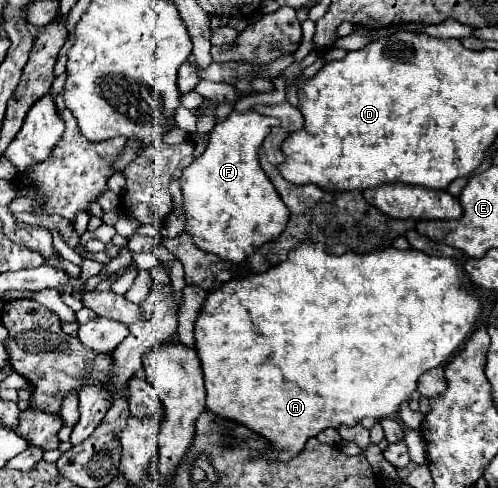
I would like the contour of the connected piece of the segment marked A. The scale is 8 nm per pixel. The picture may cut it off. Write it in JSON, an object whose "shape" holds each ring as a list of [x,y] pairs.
{"shape":[[[303,241],[295,249],[289,251],[287,261],[271,267],[265,273],[259,275],[247,275],[247,277],[233,277],[215,291],[207,293],[207,299],[199,311],[199,317],[195,321],[195,349],[201,359],[203,375],[205,375],[205,389],[207,389],[207,409],[215,413],[217,417],[237,421],[245,427],[249,427],[253,433],[265,437],[269,441],[269,449],[265,457],[271,457],[275,461],[289,461],[291,457],[299,455],[307,443],[307,439],[315,437],[327,427],[339,429],[341,425],[353,427],[363,417],[375,417],[383,419],[399,411],[399,405],[409,399],[409,395],[417,389],[417,379],[437,365],[443,365],[469,337],[469,329],[475,325],[481,303],[475,295],[475,285],[463,287],[463,275],[461,275],[463,261],[447,259],[447,257],[435,257],[427,255],[423,251],[399,251],[395,247],[369,253],[369,255],[355,255],[355,253],[343,253],[343,255],[329,255],[325,253],[325,245],[321,243],[309,243]]]}

